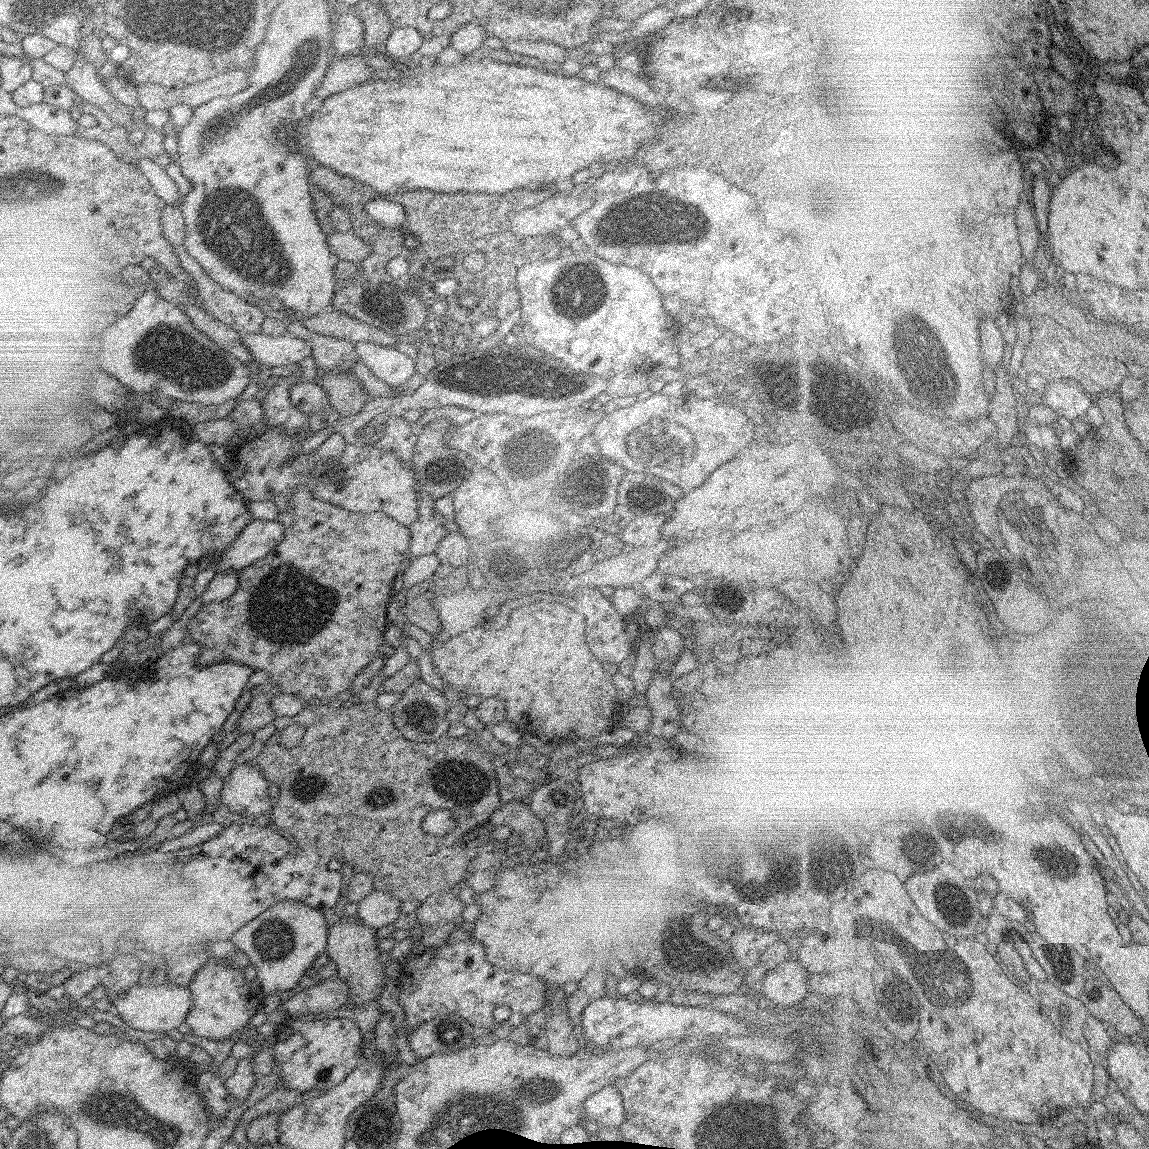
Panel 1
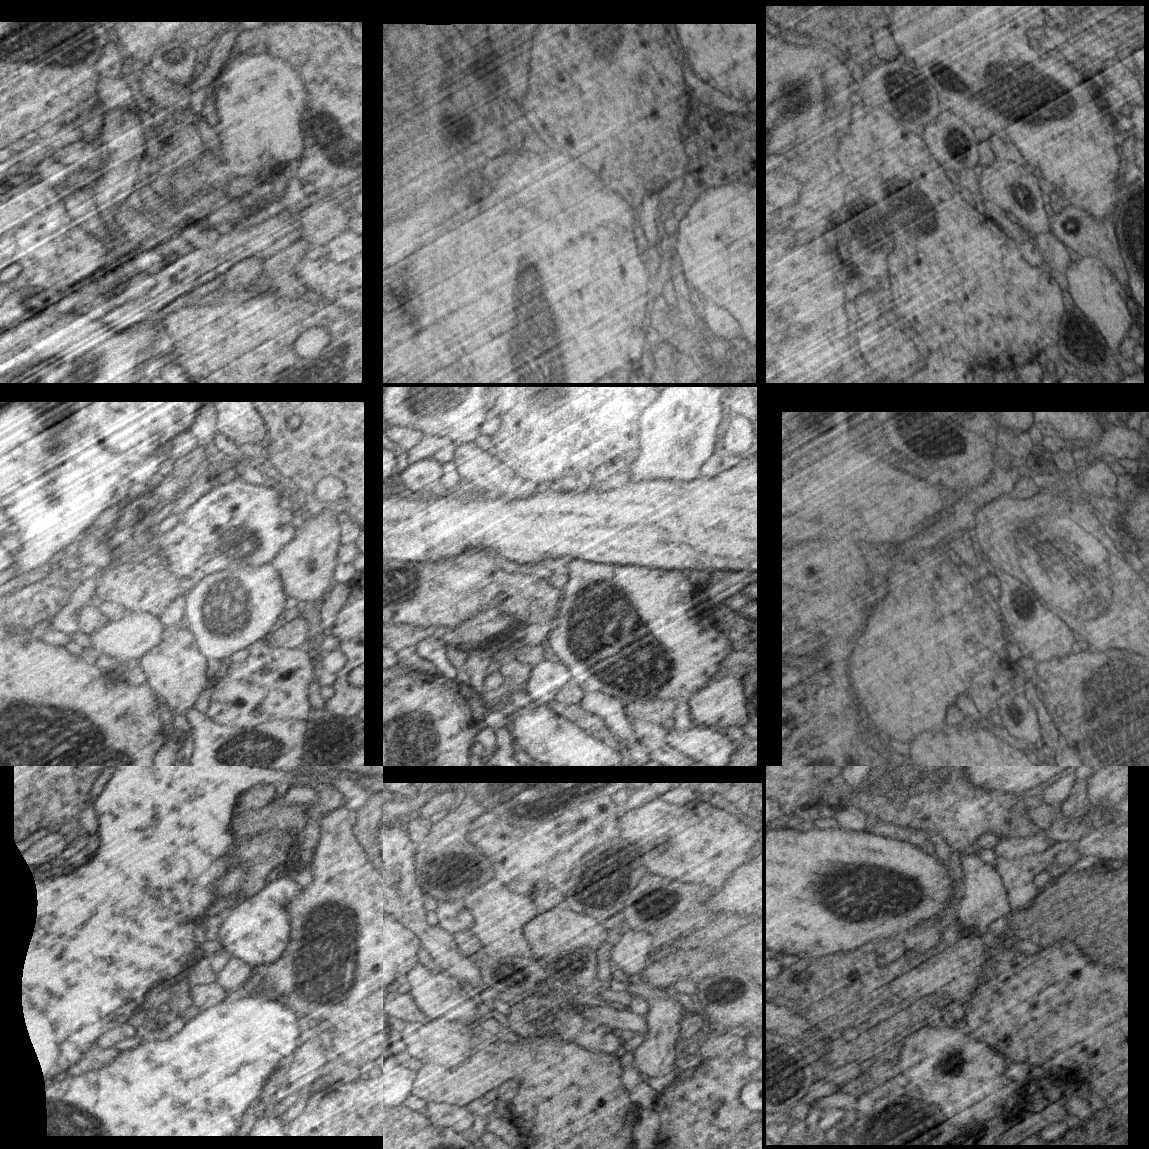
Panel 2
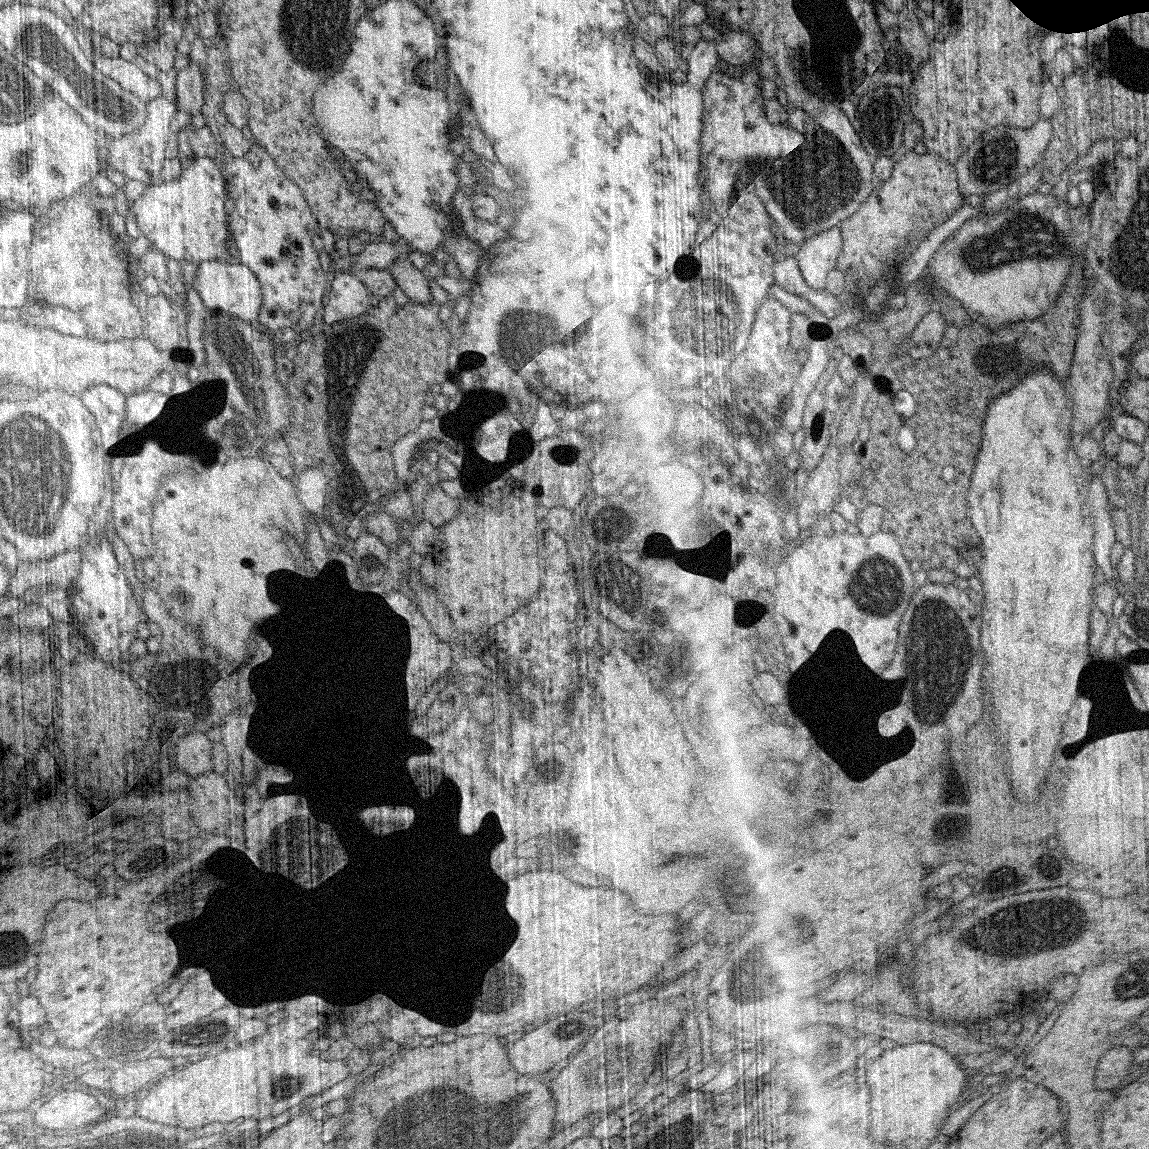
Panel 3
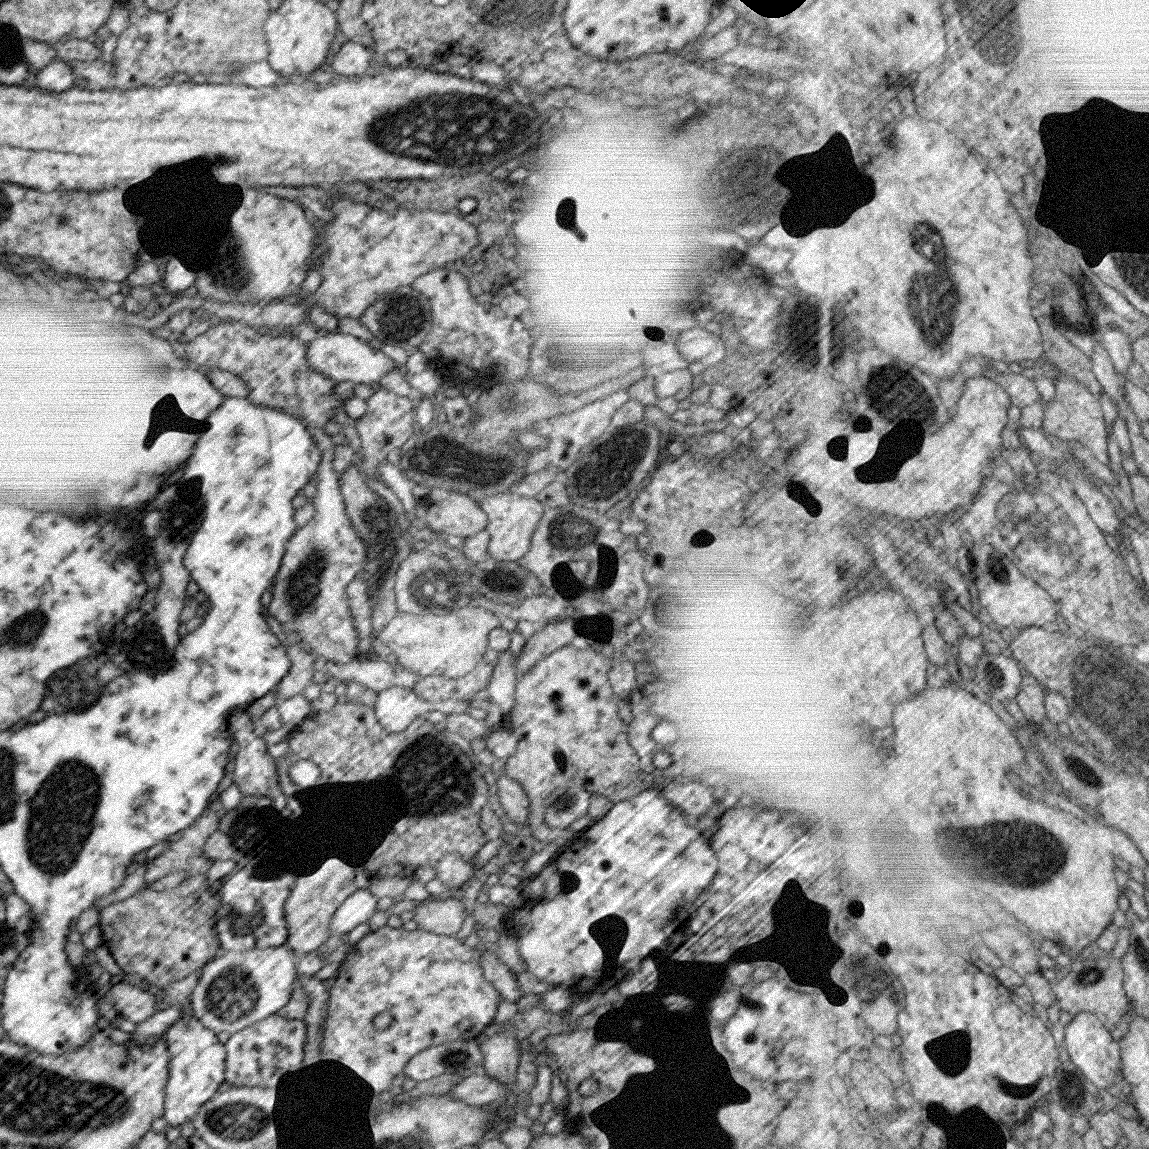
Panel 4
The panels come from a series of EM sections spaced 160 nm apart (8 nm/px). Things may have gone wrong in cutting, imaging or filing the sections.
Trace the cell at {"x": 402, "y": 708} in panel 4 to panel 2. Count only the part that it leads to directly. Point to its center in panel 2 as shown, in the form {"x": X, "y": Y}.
{"x": 395, "y": 1082}

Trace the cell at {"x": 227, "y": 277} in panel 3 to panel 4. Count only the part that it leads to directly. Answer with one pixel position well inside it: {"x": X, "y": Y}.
{"x": 240, "y": 988}

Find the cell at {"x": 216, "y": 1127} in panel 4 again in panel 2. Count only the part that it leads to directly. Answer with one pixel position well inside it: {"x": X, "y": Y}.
{"x": 272, "y": 752}

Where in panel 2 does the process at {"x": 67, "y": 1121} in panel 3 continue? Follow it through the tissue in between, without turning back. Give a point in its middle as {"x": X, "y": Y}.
{"x": 1097, "y": 292}

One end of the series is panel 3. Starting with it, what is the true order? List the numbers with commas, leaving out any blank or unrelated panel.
3, 1, 2, 4

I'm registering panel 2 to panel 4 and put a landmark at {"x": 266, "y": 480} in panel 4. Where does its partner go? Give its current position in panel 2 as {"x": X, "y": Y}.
{"x": 280, "y": 850}

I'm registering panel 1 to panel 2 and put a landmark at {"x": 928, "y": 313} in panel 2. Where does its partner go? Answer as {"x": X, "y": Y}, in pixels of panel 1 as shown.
{"x": 954, "y": 1076}

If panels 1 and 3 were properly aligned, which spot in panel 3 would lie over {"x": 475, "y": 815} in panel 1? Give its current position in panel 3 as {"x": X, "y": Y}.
{"x": 321, "y": 514}

